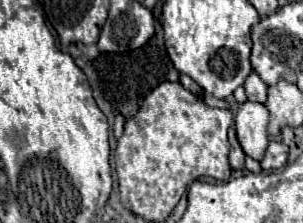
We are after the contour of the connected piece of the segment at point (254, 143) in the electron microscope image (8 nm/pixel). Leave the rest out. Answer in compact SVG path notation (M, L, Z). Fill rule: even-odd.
M244 102L234 118L234 128L238 142L246 156L254 160L262 160L268 146L268 112L264 104Z

